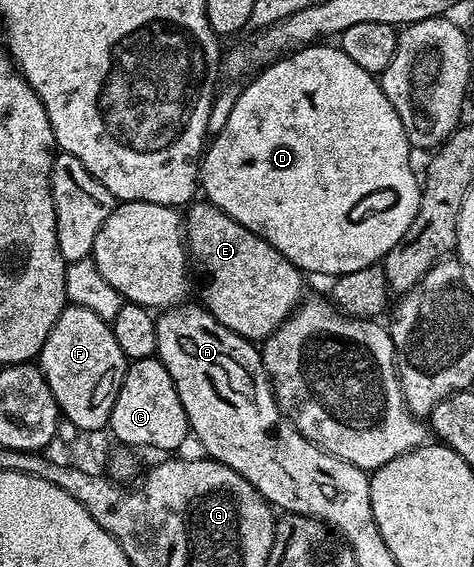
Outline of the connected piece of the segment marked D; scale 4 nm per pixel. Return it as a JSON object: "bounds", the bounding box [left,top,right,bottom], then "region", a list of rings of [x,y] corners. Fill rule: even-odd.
{"bounds":[200,43,422,279],"region":[[[315,43],[299,48],[289,55],[282,55],[271,61],[253,78],[255,81],[235,99],[222,130],[218,134],[213,134],[212,140],[204,150],[200,166],[200,189],[205,200],[211,205],[224,211],[224,215],[236,219],[236,223],[248,227],[248,231],[260,235],[260,239],[272,243],[272,247],[276,247],[276,251],[280,251],[280,255],[287,257],[303,274],[327,273],[330,279],[337,279],[346,273],[360,271],[360,267],[379,264],[386,258],[388,251],[396,247],[399,237],[403,237],[408,227],[412,227],[412,219],[416,219],[416,211],[422,202],[422,186],[419,174],[417,177],[410,166],[412,146],[404,131],[404,123],[400,123],[396,107],[388,103],[388,95],[384,95],[379,78],[364,71],[364,67],[359,67],[354,60],[348,59],[348,55],[344,55],[344,51],[337,44],[330,44],[334,43]],[[369,193],[390,193],[390,213],[374,213],[367,221],[350,221],[350,212]]]}

